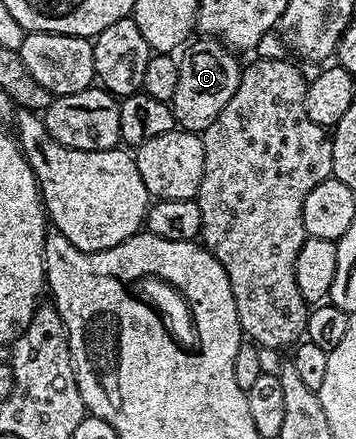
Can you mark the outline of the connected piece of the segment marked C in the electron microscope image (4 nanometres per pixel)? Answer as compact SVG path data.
M194 39L184 49L185 57L183 55L180 57L179 86L175 86L171 107L177 119L178 129L204 134L211 126L211 122L219 118L223 106L231 102L231 94L235 94L241 81L243 64L233 57L236 56L234 49L222 44L220 40L200 39Z

